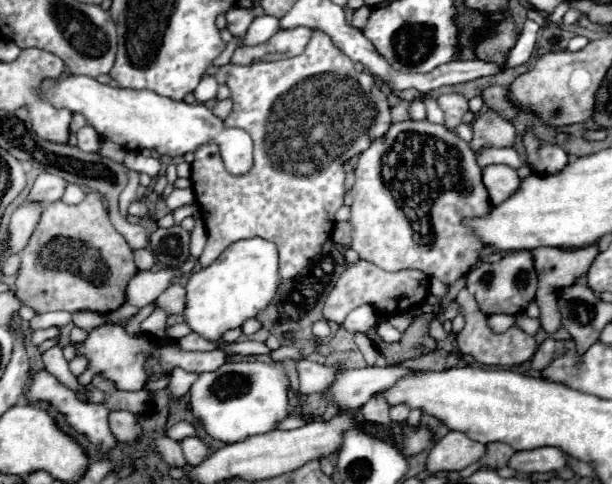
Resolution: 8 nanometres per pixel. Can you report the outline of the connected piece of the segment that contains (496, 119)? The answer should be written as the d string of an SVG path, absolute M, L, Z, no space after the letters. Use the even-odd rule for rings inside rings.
M487 110L473 120L473 150L487 146L513 146L515 126L509 120L503 120L495 110Z

